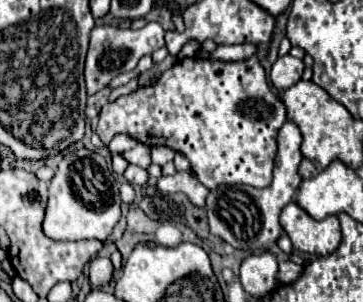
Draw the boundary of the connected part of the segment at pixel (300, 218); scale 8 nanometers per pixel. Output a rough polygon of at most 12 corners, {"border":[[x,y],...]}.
{"border":[[297,203],[281,211],[293,247],[327,257],[341,243],[335,215],[317,221]]}

